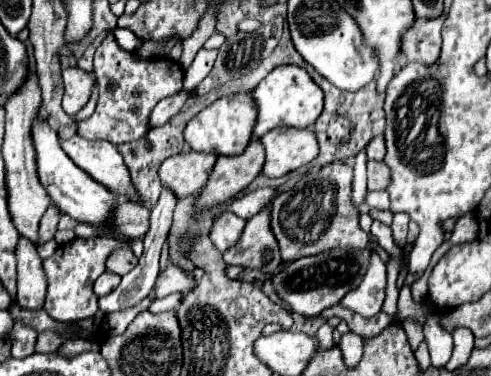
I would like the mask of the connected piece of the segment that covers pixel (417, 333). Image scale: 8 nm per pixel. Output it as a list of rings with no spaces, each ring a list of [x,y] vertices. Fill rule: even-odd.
[[[406,319],[402,326],[406,331],[406,335],[408,335],[408,341],[412,343],[412,349],[416,349],[424,339],[423,328],[412,319]]]

